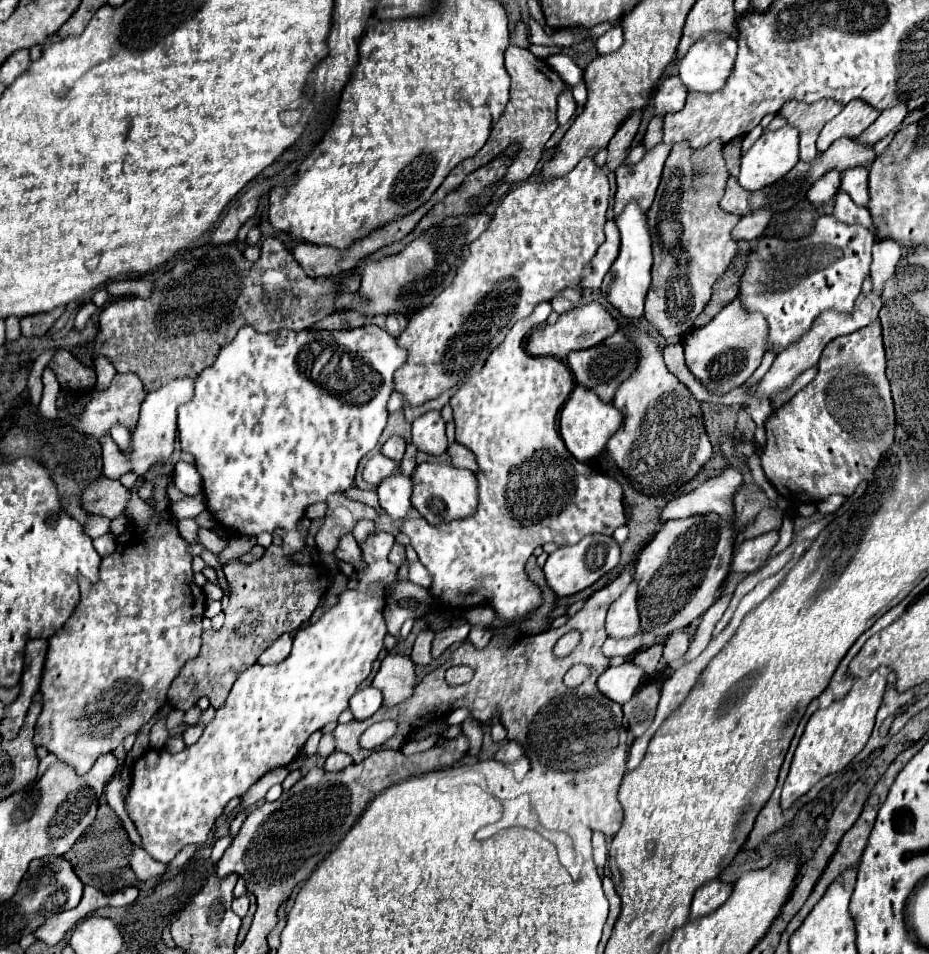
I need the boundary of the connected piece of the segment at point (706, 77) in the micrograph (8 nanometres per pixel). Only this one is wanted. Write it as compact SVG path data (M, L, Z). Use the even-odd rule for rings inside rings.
M709 34L695 42L679 60L677 76L687 92L717 92L723 88L737 54L735 38Z

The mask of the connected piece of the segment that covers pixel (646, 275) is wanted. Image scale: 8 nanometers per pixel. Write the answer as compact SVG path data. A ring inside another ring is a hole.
M629 202L621 216L613 218L619 232L621 232L621 250L617 260L613 262L611 270L603 278L601 292L609 300L613 308L617 308L627 318L639 318L643 314L643 300L651 284L651 264L653 264L653 250L651 250L651 232L647 226L647 212L641 210L637 202Z

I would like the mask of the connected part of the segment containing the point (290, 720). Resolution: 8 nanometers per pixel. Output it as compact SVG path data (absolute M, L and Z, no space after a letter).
M373 532L363 544L363 558L367 570L359 572L361 586L357 590L345 590L339 596L339 602L329 608L315 624L309 624L299 630L293 638L293 650L287 660L275 666L255 664L247 668L237 682L233 684L227 702L217 710L217 716L211 724L205 726L203 736L193 746L187 746L179 754L167 750L149 750L145 752L133 768L133 784L127 800L129 816L141 834L143 848L159 862L171 862L177 852L187 844L203 844L215 820L223 814L225 804L231 798L241 798L261 776L267 772L287 766L301 752L307 738L321 730L327 722L337 722L343 710L349 706L349 698L357 692L359 684L371 674L373 662L383 648L385 638L385 620L383 620L383 598L377 598L367 590L371 582L383 580L385 588L397 578L397 568L389 564L387 554L395 544L393 534Z

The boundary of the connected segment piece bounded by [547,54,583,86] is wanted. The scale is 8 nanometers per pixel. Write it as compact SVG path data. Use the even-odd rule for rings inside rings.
M553 54L553 56L547 58L547 62L549 62L549 66L551 66L569 86L577 86L577 84L581 82L583 72L581 72L581 68L579 68L569 56L565 56L565 54Z

